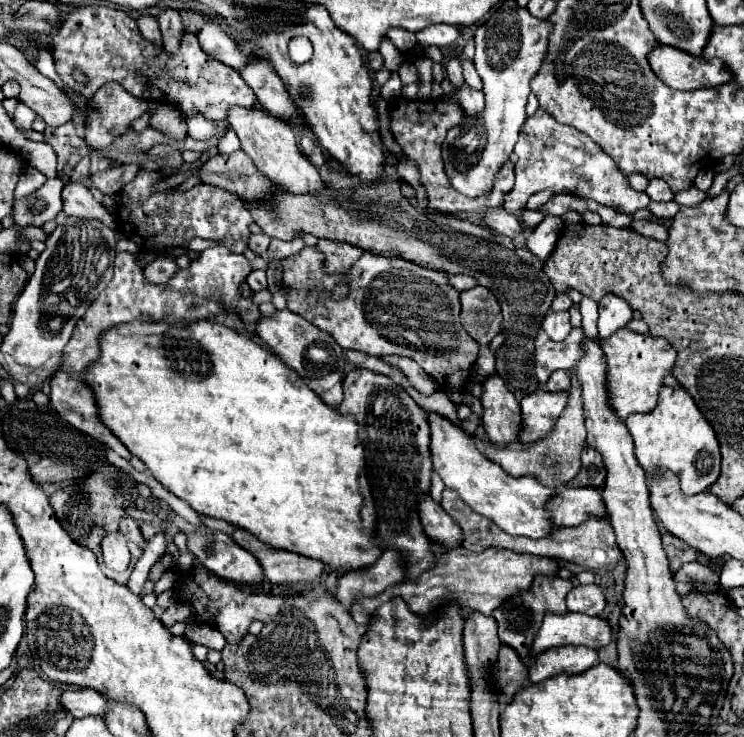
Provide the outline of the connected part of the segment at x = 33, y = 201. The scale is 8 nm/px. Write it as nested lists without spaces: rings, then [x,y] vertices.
[[[52,178],[28,198],[14,200],[14,222],[18,226],[42,226],[44,222],[54,220],[62,212],[62,188],[62,180]]]

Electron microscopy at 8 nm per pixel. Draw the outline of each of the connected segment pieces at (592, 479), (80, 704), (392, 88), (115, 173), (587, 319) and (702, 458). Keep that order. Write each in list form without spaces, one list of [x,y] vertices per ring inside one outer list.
[[[586,448],[582,452],[582,470],[572,480],[570,486],[602,488],[604,486],[604,476],[606,476],[606,470],[604,470],[604,464],[602,464],[602,456],[594,448]]]
[[[84,688],[84,690],[78,690],[78,692],[66,690],[66,692],[62,692],[60,702],[76,718],[104,716],[106,710],[108,710],[108,700],[102,694],[98,694],[96,690],[92,690],[92,688]]]
[[[394,72],[394,74],[390,76],[390,80],[382,86],[380,95],[384,100],[390,101],[399,97],[401,95],[401,90],[402,82],[400,82],[399,75]]]
[[[124,164],[124,166],[114,168],[114,170],[102,170],[98,174],[92,174],[90,180],[100,192],[112,196],[112,194],[118,194],[124,184],[134,180],[138,170],[140,170],[138,164]]]
[[[582,296],[580,300],[580,312],[582,315],[582,330],[590,336],[598,336],[598,303],[590,296]]]
[[[664,386],[658,406],[648,414],[628,416],[626,426],[634,438],[636,458],[646,474],[662,478],[666,470],[672,470],[680,480],[682,494],[686,496],[706,492],[718,480],[720,450],[716,434],[686,390],[674,390]]]

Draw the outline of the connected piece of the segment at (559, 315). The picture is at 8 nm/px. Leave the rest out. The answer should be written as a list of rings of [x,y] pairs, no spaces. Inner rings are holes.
[[[548,312],[548,316],[542,322],[542,328],[554,342],[562,342],[572,330],[568,312]]]

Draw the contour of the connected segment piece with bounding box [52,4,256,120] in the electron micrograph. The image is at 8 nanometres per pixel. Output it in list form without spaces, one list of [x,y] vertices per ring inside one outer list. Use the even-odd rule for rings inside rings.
[[[80,4],[76,10],[68,12],[62,16],[62,28],[56,32],[56,36],[52,38],[54,44],[54,62],[56,62],[56,72],[58,76],[64,80],[66,86],[70,86],[72,90],[84,94],[86,98],[92,98],[94,88],[100,88],[104,82],[108,80],[116,80],[120,82],[132,96],[140,96],[144,100],[160,100],[160,102],[172,102],[178,104],[188,116],[200,112],[204,114],[208,120],[226,120],[228,118],[228,110],[240,106],[240,108],[254,108],[256,104],[256,96],[252,94],[250,86],[246,86],[244,78],[228,68],[226,64],[210,58],[208,54],[204,54],[198,46],[198,40],[194,34],[184,34],[180,50],[176,54],[166,52],[160,46],[150,44],[148,40],[144,40],[138,32],[136,20],[130,18],[124,10],[112,8],[112,6],[98,6],[98,4]],[[74,72],[82,72],[88,82],[76,82],[72,78]]]

